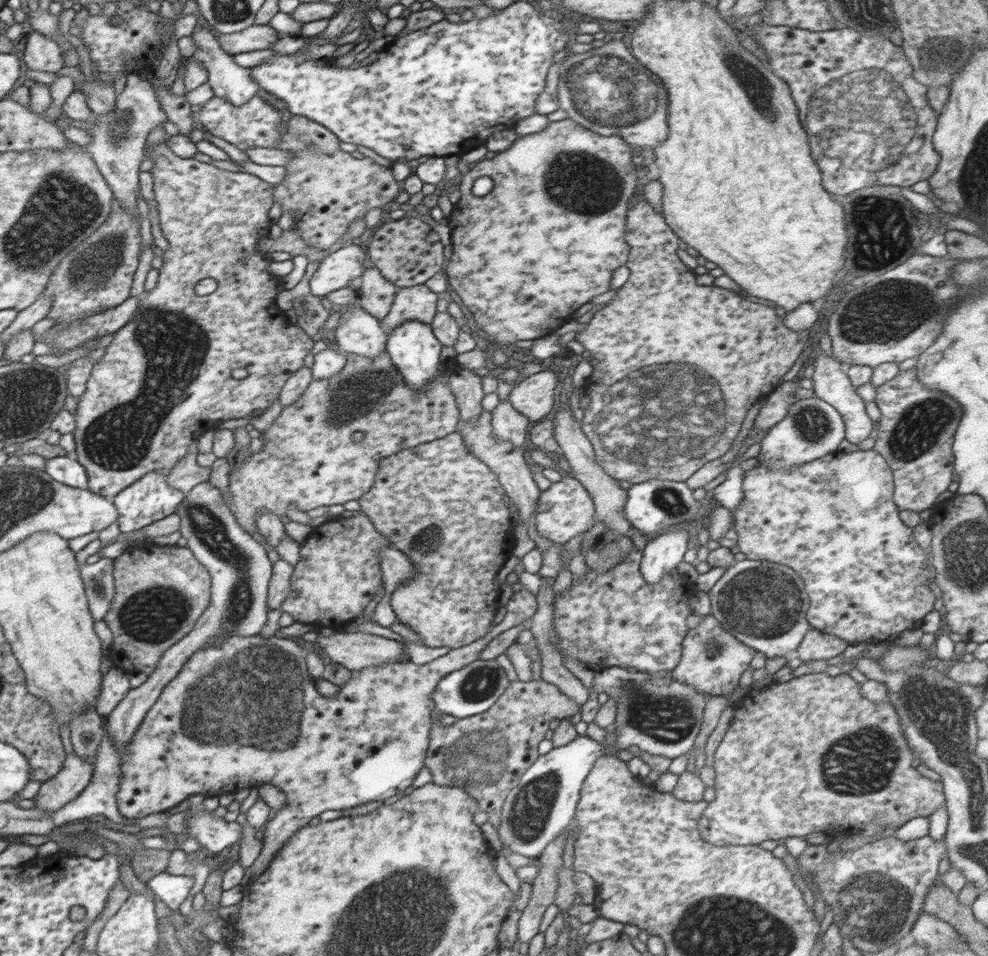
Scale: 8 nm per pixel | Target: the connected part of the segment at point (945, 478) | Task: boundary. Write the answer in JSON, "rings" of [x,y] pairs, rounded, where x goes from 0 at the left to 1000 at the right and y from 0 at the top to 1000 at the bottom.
{"rings":[[[926,384],[914,388],[903,397],[888,404],[886,422],[891,428],[890,445],[886,450],[885,471],[892,475],[904,494],[906,526],[910,533],[923,533],[931,537],[941,532],[947,527],[951,517],[960,516],[959,510],[968,503],[965,491],[966,476],[964,471],[964,456],[968,452],[968,446],[974,437],[974,425],[968,423],[962,414],[953,412],[951,408],[940,407],[935,404],[928,394]]]}

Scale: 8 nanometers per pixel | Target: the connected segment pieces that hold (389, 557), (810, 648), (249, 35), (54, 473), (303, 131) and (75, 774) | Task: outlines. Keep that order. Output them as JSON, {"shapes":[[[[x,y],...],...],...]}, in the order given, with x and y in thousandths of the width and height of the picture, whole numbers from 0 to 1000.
{"shapes":[[[[393,572],[383,578],[386,598],[388,599],[388,611],[391,620],[397,622],[401,614],[411,610],[411,606],[421,599],[418,588],[405,575]]],[[[820,657],[811,669],[807,681],[814,694],[828,690],[837,692],[852,684],[858,675],[859,672],[846,667],[846,664],[834,663],[832,660]]],[[[255,26],[243,33],[224,36],[220,43],[233,59],[275,51],[285,37],[273,26]]],[[[74,476],[49,480],[46,483],[45,496],[67,508],[88,510],[88,494]]],[[[298,120],[291,128],[289,139],[279,150],[279,156],[297,159],[289,175],[287,189],[275,195],[275,205],[285,215],[286,223],[296,220],[296,232],[300,245],[304,245],[310,255],[324,262],[339,260],[348,253],[348,245],[352,245],[352,236],[360,232],[360,228],[368,228],[377,218],[386,218],[389,213],[401,208],[406,201],[407,191],[400,188],[396,175],[386,174],[373,164],[358,165],[354,159],[348,159],[345,146],[326,130],[317,128],[308,121]]],[[[76,787],[71,788],[61,808],[41,820],[34,846],[46,849],[61,847],[89,822],[94,808],[95,797],[88,797]]]]}

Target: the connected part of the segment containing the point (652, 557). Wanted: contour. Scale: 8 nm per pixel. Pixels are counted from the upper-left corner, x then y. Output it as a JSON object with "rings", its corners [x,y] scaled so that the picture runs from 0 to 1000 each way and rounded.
{"rings":[[[680,551],[654,569],[650,577],[648,599],[656,612],[670,608],[691,587],[694,576],[699,572],[697,558],[692,552]]]}

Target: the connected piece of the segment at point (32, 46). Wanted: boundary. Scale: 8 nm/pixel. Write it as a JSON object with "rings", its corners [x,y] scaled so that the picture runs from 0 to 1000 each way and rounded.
{"rings":[[[38,32],[28,35],[24,44],[24,65],[28,72],[38,75],[59,75],[63,71],[63,59],[61,48],[55,42],[45,40]]]}

